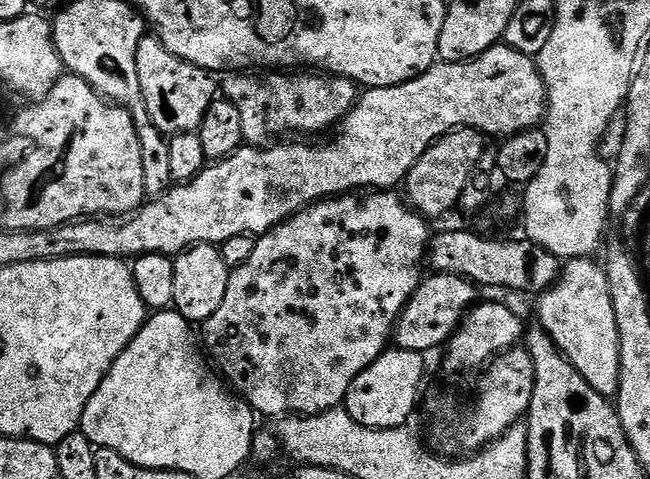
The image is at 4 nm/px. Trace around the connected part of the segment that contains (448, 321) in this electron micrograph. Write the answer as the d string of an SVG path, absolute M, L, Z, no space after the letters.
M445 272L432 274L429 277L429 280L428 277L421 279L416 292L409 298L408 305L404 307L396 322L395 331L398 335L394 344L397 348L421 354L429 354L428 352L434 351L435 348L443 349L477 303L477 285L466 277L451 276Z

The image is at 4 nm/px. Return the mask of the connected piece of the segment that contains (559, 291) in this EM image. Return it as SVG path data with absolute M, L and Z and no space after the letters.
M592 258L567 261L559 280L547 292L539 293L536 312L540 315L539 327L559 346L560 353L576 367L578 374L582 374L582 378L586 378L586 382L590 382L598 394L612 398L620 390L620 331L614 318L614 302L610 298L608 279L603 267L594 261Z

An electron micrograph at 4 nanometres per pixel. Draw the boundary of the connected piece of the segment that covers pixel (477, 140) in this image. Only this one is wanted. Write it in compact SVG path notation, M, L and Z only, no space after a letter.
M458 128L454 132L447 132L436 143L431 144L422 154L422 158L408 172L406 200L415 211L425 218L444 216L460 203L463 187L476 170L476 164L482 158L486 147L486 140L481 133L472 128Z

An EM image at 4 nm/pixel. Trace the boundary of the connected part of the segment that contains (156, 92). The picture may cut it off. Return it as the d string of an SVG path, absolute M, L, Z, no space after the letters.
M145 34L138 42L138 54L136 55L138 66L138 86L142 94L142 102L146 106L146 114L150 114L150 122L165 138L171 138L187 132L199 133L202 126L202 118L206 118L206 110L218 99L218 80L213 73L204 68L194 66L176 54L170 54L166 46L154 34Z

